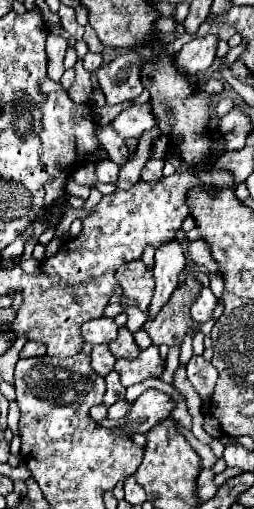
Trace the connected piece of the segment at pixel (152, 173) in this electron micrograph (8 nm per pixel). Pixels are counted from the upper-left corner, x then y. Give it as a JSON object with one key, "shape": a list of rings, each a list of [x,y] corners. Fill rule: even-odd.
{"shape":[[[151,158],[151,160],[145,164],[141,176],[143,176],[143,180],[145,180],[147,184],[153,186],[153,184],[157,184],[159,178],[163,176],[161,170],[163,170],[163,160],[155,160],[155,158]]]}

